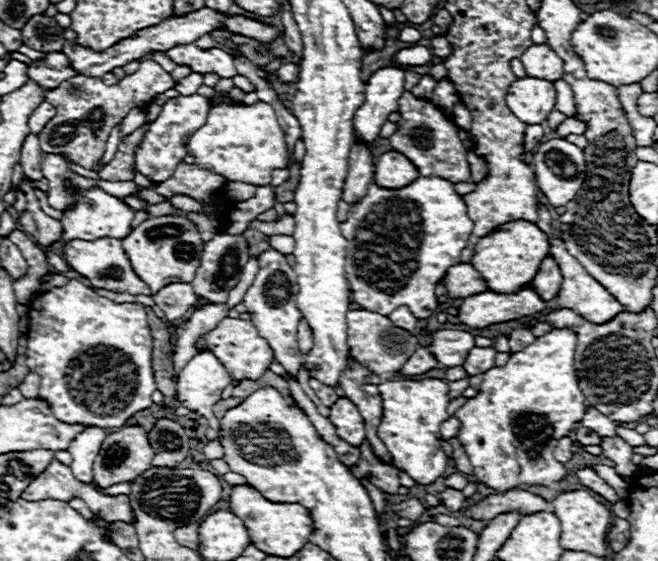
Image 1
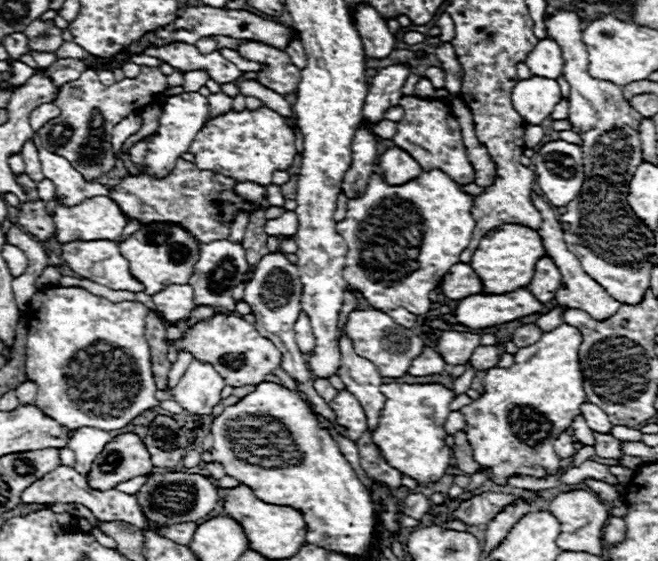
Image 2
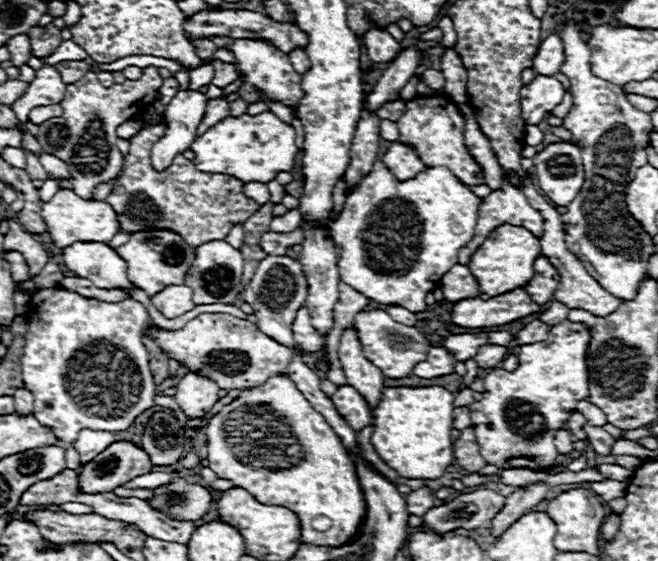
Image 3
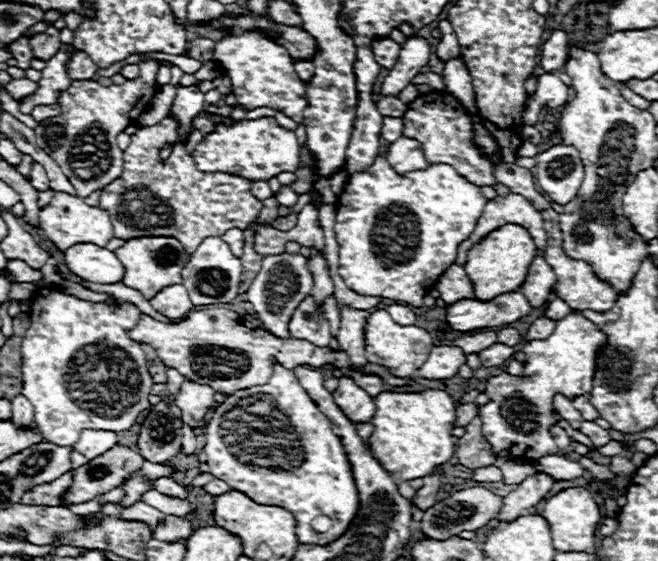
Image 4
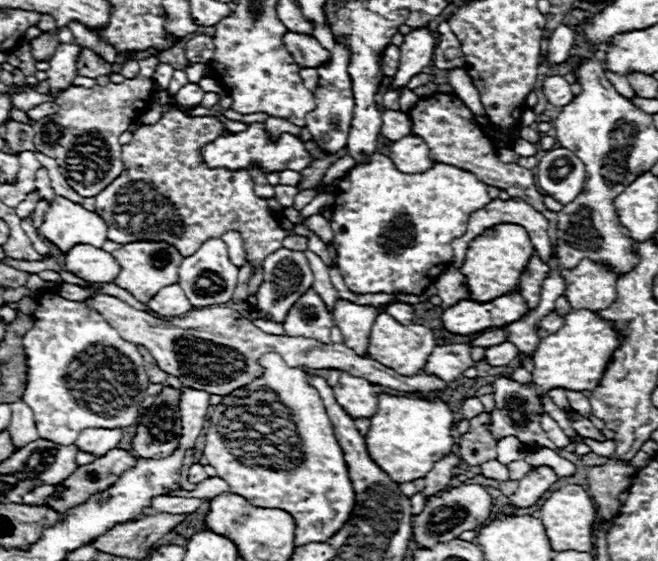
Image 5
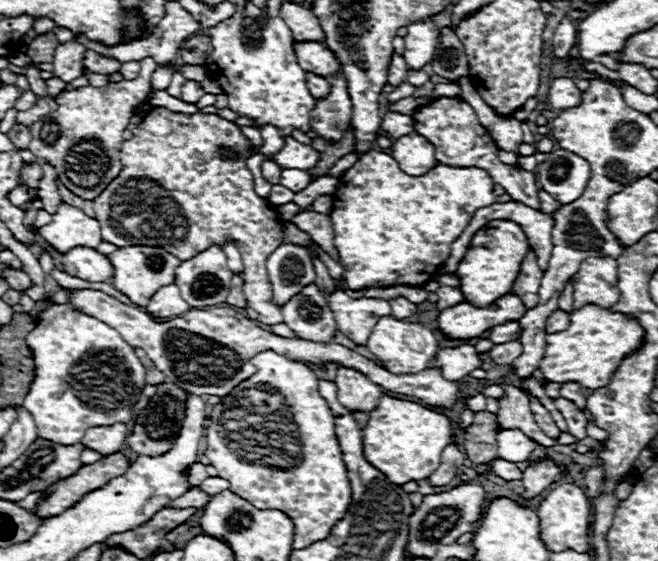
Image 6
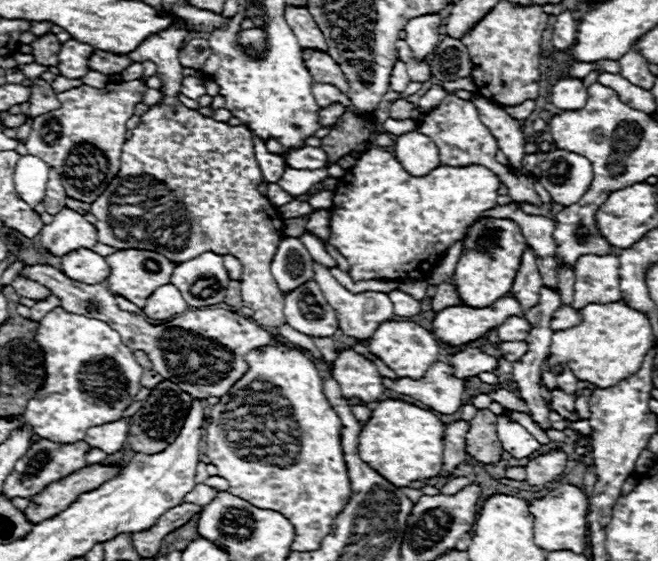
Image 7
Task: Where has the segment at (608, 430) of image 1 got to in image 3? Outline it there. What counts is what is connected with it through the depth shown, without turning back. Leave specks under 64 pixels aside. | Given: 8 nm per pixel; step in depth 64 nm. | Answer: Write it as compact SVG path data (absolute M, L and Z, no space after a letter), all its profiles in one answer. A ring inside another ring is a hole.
M588 400L578 402L578 412L586 416L586 420L588 420L590 426L600 426L600 428L602 428L602 426L608 422L608 420L606 420L606 414L604 414L598 406L590 404Z

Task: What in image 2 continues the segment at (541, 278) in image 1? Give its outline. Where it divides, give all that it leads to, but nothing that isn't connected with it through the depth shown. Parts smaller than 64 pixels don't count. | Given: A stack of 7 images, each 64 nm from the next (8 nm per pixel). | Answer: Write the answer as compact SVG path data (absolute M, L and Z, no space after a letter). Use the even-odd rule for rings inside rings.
M540 258L538 260L538 266L536 266L536 272L534 272L534 278L532 282L526 286L530 292L534 292L534 296L546 304L554 298L558 286L562 282L562 276L558 272L558 266L552 262L552 258Z

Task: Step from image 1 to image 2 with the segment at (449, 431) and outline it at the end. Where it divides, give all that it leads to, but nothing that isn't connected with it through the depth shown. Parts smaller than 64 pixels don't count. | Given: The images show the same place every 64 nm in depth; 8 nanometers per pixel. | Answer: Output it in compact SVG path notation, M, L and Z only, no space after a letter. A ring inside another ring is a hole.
M456 410L456 412L450 412L450 416L448 416L448 420L444 422L444 432L446 434L456 434L456 432L460 432L464 428L464 418L462 418L462 414Z

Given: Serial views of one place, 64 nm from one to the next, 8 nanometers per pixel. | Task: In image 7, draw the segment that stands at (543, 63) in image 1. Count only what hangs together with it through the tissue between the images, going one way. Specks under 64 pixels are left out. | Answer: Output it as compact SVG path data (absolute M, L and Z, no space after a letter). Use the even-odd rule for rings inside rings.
M564 12L558 16L554 24L554 34L552 34L552 44L556 50L566 52L576 38L576 20L572 18L570 12Z

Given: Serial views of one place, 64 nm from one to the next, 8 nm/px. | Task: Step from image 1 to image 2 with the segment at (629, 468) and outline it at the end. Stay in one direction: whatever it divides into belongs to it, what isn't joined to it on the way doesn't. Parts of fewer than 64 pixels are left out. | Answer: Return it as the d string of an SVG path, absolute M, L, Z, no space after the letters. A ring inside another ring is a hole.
M594 432L594 436L596 436L594 448L596 448L596 454L600 458L616 458L616 460L620 460L624 456L622 442L616 440L614 436L610 436L610 434L596 434L596 432Z

